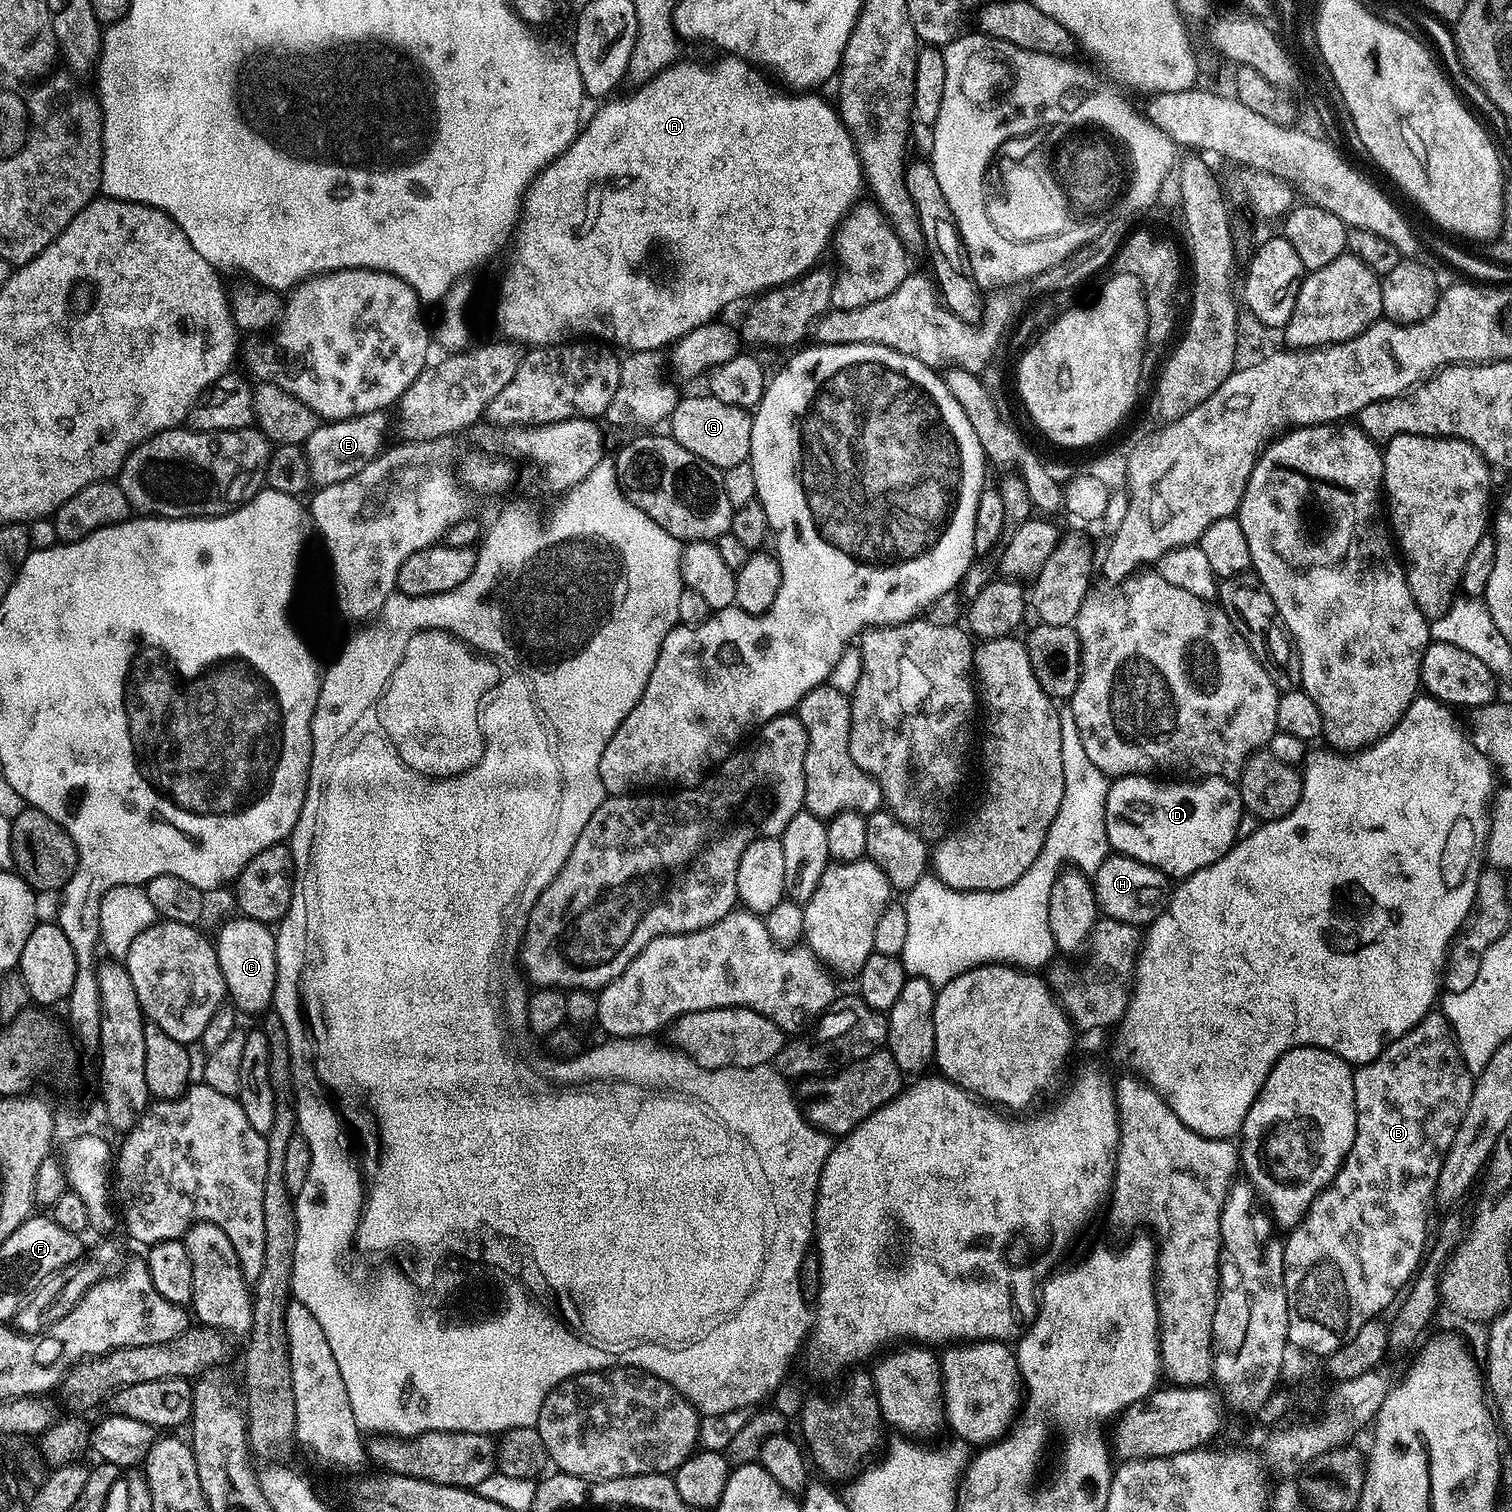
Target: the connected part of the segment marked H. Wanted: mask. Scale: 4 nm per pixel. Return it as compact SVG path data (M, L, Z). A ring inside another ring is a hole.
M1109 854L1105 858L1094 875L1094 887L1099 911L1107 919L1137 926L1151 924L1168 909L1168 898L1173 889L1169 877L1163 876L1156 868L1119 854Z

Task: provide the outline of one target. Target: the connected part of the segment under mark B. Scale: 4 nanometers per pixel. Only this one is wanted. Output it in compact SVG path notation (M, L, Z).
M1440 1010L1429 1012L1426 1018L1422 1018L1422 1022L1418 1022L1418 1026L1414 1026L1414 1030L1402 1034L1402 1038L1398 1038L1393 1044L1386 1046L1382 1050L1382 1054L1378 1054L1376 1060L1370 1061L1369 1064L1359 1065L1353 1071L1352 1077L1354 1078L1354 1098L1356 1099L1354 1146L1350 1146L1350 1154L1346 1154L1344 1164L1338 1170L1338 1174L1331 1184L1324 1191L1319 1192L1316 1201L1314 1201L1316 1206L1316 1252L1328 1252L1328 1260L1332 1260L1332 1264L1336 1264L1336 1272L1340 1272L1340 1276L1344 1276L1344 1280L1348 1280L1348 1288L1332 1288L1332 1296L1340 1296L1340 1292L1344 1292L1344 1296L1348 1296L1348 1316L1344 1316L1344 1312L1340 1312L1340 1316L1336 1316L1336 1312L1332 1312L1332 1304L1316 1304L1316 1320L1320 1320L1320 1324L1324 1324L1324 1328L1336 1328L1336 1332L1340 1332L1340 1336L1347 1336L1347 1338L1348 1332L1352 1332L1352 1328L1361 1328L1366 1320L1377 1319L1383 1308L1390 1307L1389 1309L1391 1309L1417 1274L1417 1269L1425 1257L1426 1245L1430 1240L1428 1211L1431 1210L1432 1204L1434 1205L1438 1176L1444 1166L1444 1156L1450 1150L1456 1137L1456 1131L1460 1129L1460 1123L1466 1114L1466 1106L1472 1097L1474 1083L1473 1073L1469 1072L1468 1067L1464 1065L1464 1059L1456 1045L1456 1035L1452 1033L1452 1027L1449 1026L1443 1011Z

